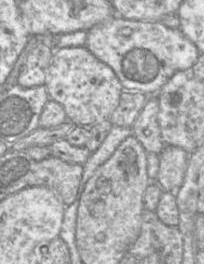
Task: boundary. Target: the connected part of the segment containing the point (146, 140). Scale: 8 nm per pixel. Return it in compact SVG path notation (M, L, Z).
M150 95L145 106L132 125L135 138L146 152L160 154L165 146L158 124L159 101L156 95Z

